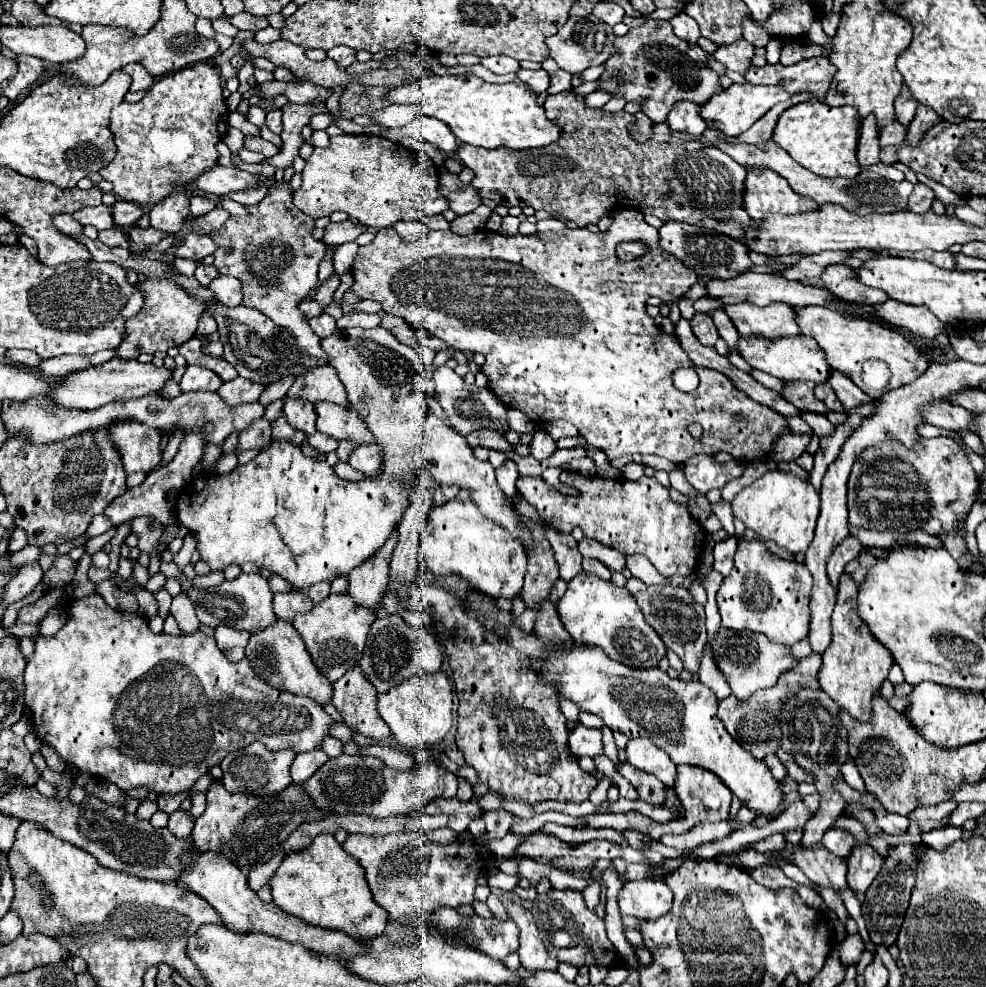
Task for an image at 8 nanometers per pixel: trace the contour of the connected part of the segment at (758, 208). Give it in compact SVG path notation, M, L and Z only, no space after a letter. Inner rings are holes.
M770 169L762 173L748 171L744 207L756 223L762 223L766 215L796 215L818 211L818 205L812 199L794 193L786 179Z

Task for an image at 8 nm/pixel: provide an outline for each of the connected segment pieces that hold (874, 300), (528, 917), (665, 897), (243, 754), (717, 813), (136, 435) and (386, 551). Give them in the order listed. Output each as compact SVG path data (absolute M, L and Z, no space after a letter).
M848 265L826 267L826 271L822 273L822 281L824 287L842 301L860 303L860 305L878 305L888 301L888 295L884 291L862 287L862 283L858 283L858 273Z
M506 891L502 895L502 903L506 907L506 911L510 913L510 917L518 923L520 927L520 949L518 949L518 955L520 955L520 963L526 971L556 971L558 969L558 959L554 959L546 945L544 945L544 939L542 935L538 933L538 927L534 923L534 917L530 911L526 911L522 905L520 905L520 899L518 897L512 897L510 891Z
M628 881L618 895L622 915L658 919L672 907L672 891L662 881Z
M252 743L240 751L232 751L226 755L226 759L220 763L224 771L224 787L230 793L248 793L248 795L274 795L282 789L286 789L292 779L290 779L290 763L294 761L296 753L290 749L284 751L268 751L262 747L262 743Z
M678 765L676 795L696 821L726 821L730 815L730 789L710 771Z
M114 421L106 425L110 441L116 445L126 473L156 469L160 463L160 431L136 421Z
M398 527L394 529L394 535L362 565L358 565L354 571L350 571L350 587L348 595L362 607L368 609L380 609L380 601L384 591L388 589L388 573L390 573L390 557L398 543Z

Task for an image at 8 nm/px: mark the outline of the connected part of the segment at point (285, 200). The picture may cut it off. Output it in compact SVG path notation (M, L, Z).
M278 181L258 205L246 209L248 215L230 217L220 231L210 233L218 245L214 251L214 267L218 273L240 279L244 293L242 305L262 311L276 325L284 327L284 333L294 337L298 351L314 359L328 359L320 347L320 339L298 309L300 301L306 299L308 291L318 283L318 263L326 251L326 245L312 237L314 219L294 207L288 181Z

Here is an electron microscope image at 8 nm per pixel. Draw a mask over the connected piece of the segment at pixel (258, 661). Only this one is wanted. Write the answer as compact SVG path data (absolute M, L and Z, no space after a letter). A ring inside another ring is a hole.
M278 619L266 631L252 635L250 643L246 647L246 657L248 657L254 673L262 681L266 681L270 687L284 689L294 695L306 695L306 697L314 699L320 707L326 707L332 701L332 683L324 679L324 675L312 663L312 657L306 655L306 647L304 647L300 635L294 631L294 627L288 621Z

